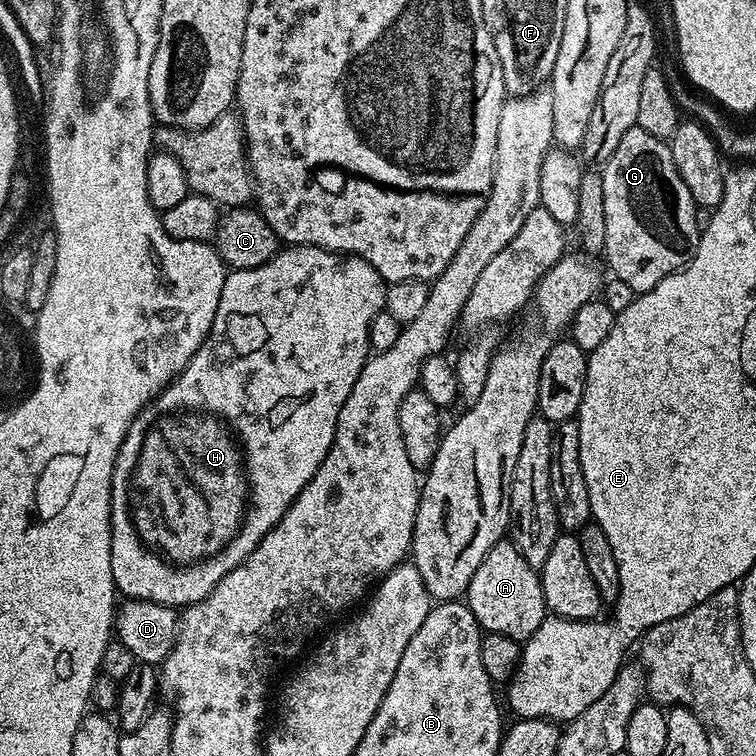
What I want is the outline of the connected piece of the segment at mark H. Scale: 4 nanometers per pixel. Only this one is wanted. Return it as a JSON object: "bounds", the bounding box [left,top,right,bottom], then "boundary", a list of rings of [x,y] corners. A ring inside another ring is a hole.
{"bounds":[112,246,383,600],"boundary":[[[284,246],[262,266],[237,268],[225,275],[222,298],[208,336],[198,346],[194,358],[176,373],[176,379],[136,415],[114,462],[112,573],[121,597],[129,600],[152,597],[152,592],[144,592],[144,588],[148,588],[148,572],[156,576],[160,564],[148,564],[148,560],[156,560],[156,552],[144,552],[144,548],[160,548],[164,540],[172,540],[180,548],[188,544],[184,528],[172,528],[172,532],[156,528],[156,524],[172,524],[168,512],[176,516],[176,524],[188,524],[180,516],[192,516],[192,536],[200,536],[200,588],[192,596],[205,600],[212,587],[258,547],[326,458],[336,437],[338,414],[370,355],[372,319],[383,311],[378,270],[362,258],[327,252],[318,246]],[[196,516],[204,516],[200,532],[196,532]],[[208,516],[212,516],[212,548],[208,548],[212,556],[204,556]],[[128,552],[132,552],[132,560],[124,560]],[[204,560],[212,560],[208,580],[204,580],[204,568],[208,568]],[[128,576],[136,576],[140,592],[132,592]]]}

